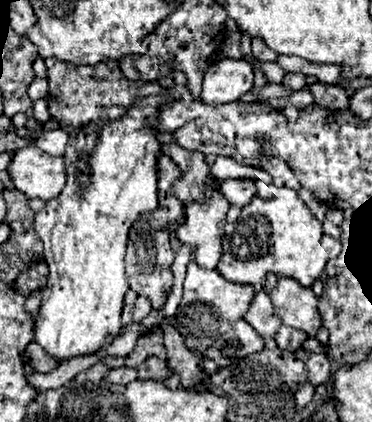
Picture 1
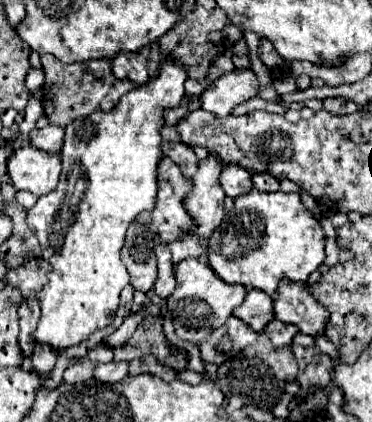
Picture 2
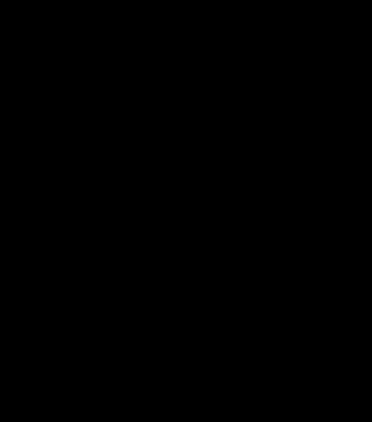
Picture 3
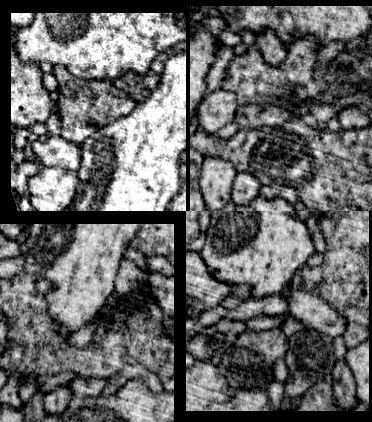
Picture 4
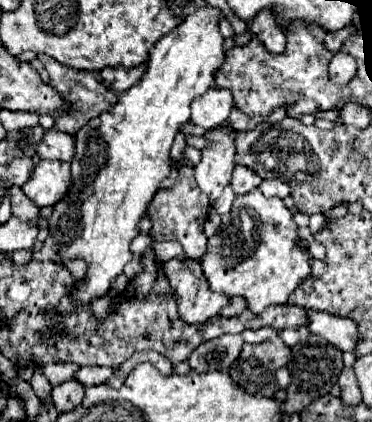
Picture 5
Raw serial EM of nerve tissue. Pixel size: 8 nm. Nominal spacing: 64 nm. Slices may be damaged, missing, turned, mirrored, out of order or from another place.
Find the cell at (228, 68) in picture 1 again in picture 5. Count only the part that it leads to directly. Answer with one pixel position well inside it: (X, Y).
(212, 110)

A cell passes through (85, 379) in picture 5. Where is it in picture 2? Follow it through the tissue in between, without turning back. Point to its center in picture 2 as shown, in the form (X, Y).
(113, 372)

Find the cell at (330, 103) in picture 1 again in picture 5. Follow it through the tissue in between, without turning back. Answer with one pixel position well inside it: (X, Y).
(355, 116)

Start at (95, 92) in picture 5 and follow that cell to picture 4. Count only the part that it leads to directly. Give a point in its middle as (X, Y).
(82, 115)

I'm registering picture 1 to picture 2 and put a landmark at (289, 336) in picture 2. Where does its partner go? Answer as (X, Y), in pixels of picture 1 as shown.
(294, 341)

